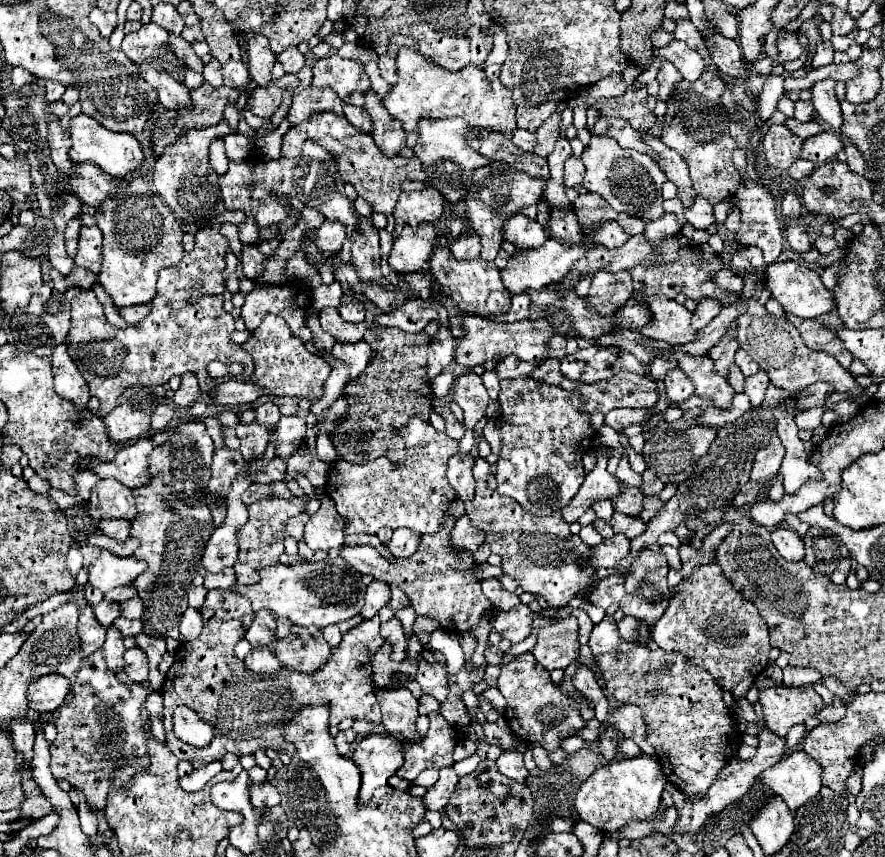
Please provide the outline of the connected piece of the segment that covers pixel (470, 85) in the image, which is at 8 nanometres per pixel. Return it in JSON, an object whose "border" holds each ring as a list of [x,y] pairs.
{"border":[[[401,48],[397,54],[397,74],[399,80],[391,88],[391,94],[383,100],[385,108],[401,120],[403,128],[407,132],[417,132],[417,122],[419,118],[453,118],[453,116],[463,116],[475,120],[475,126],[487,128],[487,130],[497,130],[503,132],[507,138],[511,138],[511,132],[515,130],[515,104],[511,100],[511,88],[503,86],[501,80],[489,80],[479,66],[465,66],[459,72],[449,72],[437,64],[431,64],[417,48]]]}

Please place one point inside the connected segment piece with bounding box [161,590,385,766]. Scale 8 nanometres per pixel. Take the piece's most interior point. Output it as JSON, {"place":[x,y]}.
{"place":[206,676]}

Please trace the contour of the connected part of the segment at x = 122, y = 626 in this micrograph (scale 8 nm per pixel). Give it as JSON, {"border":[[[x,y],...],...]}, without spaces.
{"border":[[[119,616],[117,620],[113,620],[111,626],[117,628],[123,638],[125,638],[125,636],[137,636],[137,634],[143,632],[141,620],[127,620],[127,618],[121,618],[121,616]]]}

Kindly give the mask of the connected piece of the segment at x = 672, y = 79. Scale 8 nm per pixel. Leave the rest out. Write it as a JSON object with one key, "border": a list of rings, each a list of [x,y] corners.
{"border":[[[663,62],[657,74],[657,80],[659,80],[659,98],[667,102],[673,96],[677,84],[683,80],[683,76],[679,76],[679,70],[671,62]]]}

